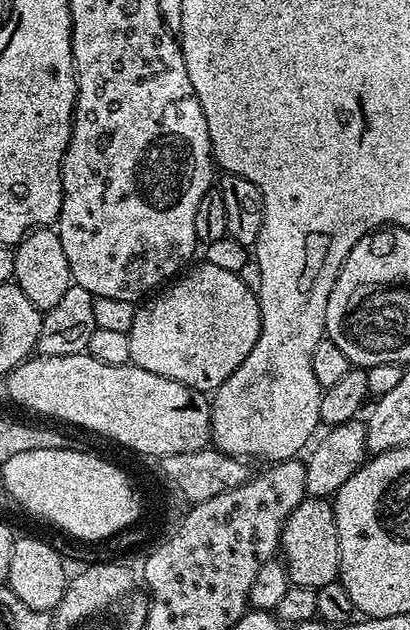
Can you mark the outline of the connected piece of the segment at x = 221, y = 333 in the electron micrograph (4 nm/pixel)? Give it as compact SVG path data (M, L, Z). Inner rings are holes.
M204 262L198 264L198 268L190 267L184 275L174 279L164 291L157 294L162 296L154 295L146 299L136 309L128 333L132 363L143 370L151 370L151 374L171 378L197 392L209 394L227 382L243 358L251 354L251 346L255 346L261 333L261 308L257 305L256 295L241 281L238 273L219 270L219 266Z

